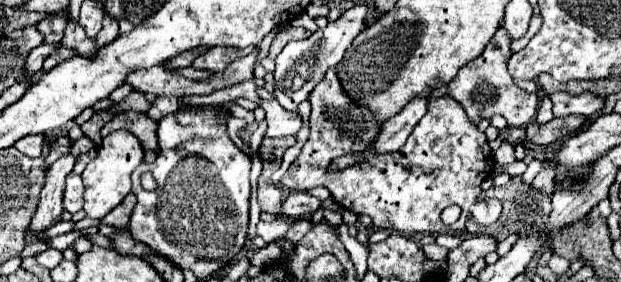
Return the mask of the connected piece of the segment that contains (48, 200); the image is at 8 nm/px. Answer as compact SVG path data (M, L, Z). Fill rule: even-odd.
M68 153L64 157L60 157L48 171L46 171L46 183L40 191L40 201L38 201L38 209L30 221L30 231L42 239L42 241L50 241L46 237L46 229L50 229L52 225L62 221L62 195L64 195L64 179L66 175L72 171L74 167L74 157Z

